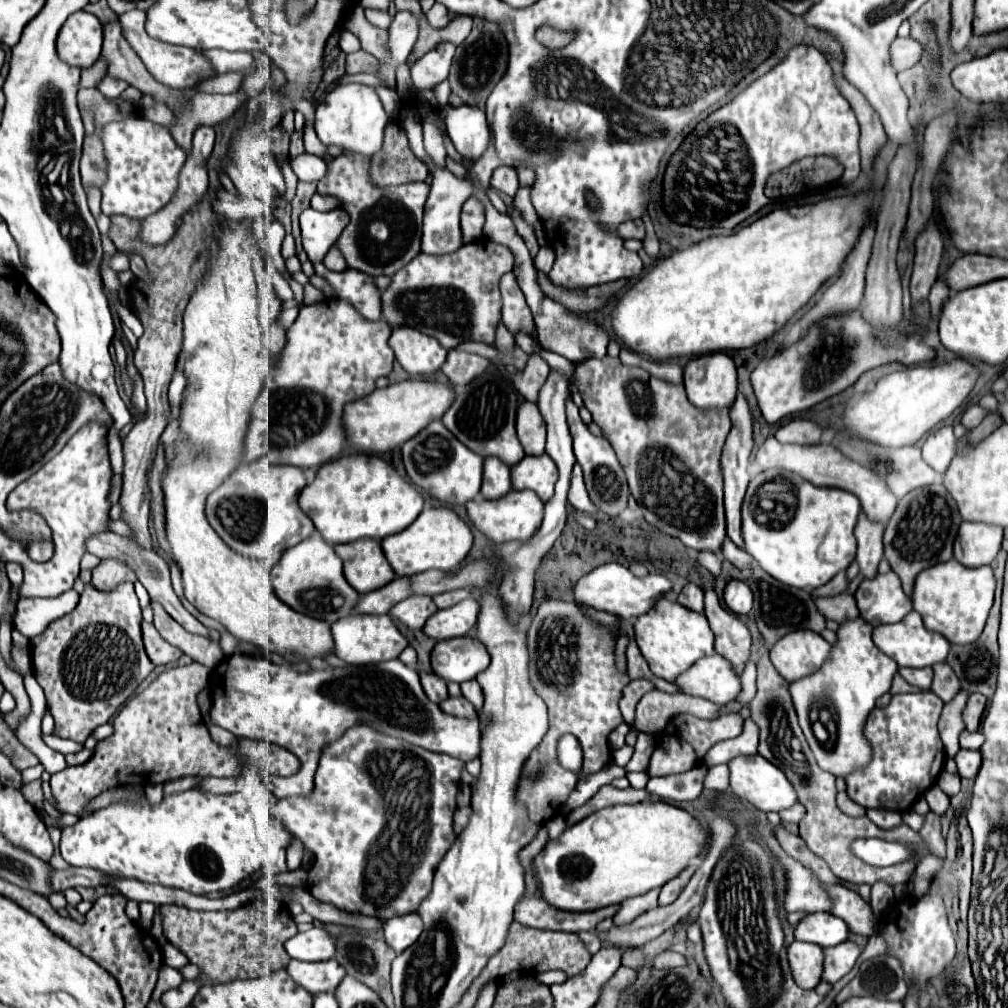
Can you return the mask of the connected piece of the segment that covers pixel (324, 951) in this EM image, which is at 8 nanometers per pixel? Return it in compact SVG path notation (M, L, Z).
M313 927L287 939L285 951L289 953L289 957L299 961L327 961L335 955L335 941L327 931Z

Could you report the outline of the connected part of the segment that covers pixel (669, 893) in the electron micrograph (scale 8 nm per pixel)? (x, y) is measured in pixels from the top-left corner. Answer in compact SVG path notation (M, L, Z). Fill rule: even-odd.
M691 863L691 865L689 865L687 869L683 869L675 879L671 879L669 883L665 883L665 885L661 887L661 895L659 895L659 905L661 905L661 907L673 903L673 901L679 897L679 891L683 891L683 887L687 885L687 881L689 881L691 875L695 873L695 869L697 869L697 865Z

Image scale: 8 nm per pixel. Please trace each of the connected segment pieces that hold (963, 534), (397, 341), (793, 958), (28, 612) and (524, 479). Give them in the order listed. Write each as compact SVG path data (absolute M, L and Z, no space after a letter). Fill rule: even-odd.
M963 521L955 539L955 559L965 567L989 565L1003 541L1003 529L987 523Z
M411 327L395 329L389 345L401 367L411 375L433 375L447 359L447 349L443 349L435 337L423 335Z
M793 941L787 951L797 985L803 989L815 989L823 975L823 947L815 943Z
M75 589L57 597L21 597L13 623L27 639L31 639L39 635L53 619L71 613L77 603L79 593Z
M527 455L521 463L511 467L511 483L513 489L535 491L547 503L553 497L557 483L557 467L549 455Z

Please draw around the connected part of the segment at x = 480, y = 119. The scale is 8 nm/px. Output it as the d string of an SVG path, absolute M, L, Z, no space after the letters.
M461 105L461 107L443 107L447 113L445 117L445 127L447 133L459 151L461 157L475 161L487 151L491 143L491 133L489 125L485 121L485 113L477 107Z

